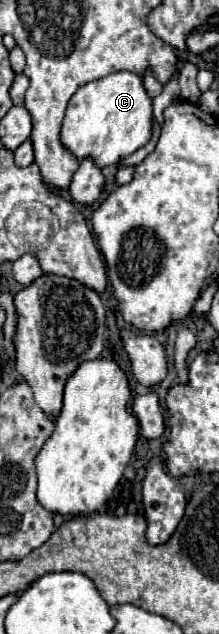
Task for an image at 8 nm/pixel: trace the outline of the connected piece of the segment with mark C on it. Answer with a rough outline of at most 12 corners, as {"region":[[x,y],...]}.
{"region":[[113,72],[71,96],[61,144],[99,168],[151,140],[139,74]]}

